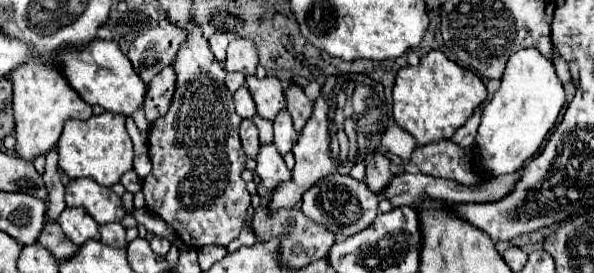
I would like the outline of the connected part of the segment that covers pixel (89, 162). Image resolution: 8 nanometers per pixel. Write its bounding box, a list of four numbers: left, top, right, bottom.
[59,112,133,186]

